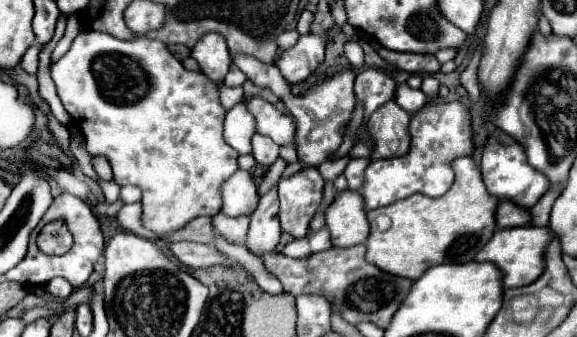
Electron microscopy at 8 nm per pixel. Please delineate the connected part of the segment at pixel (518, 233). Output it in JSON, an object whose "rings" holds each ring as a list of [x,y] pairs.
{"rings":[[[511,227],[511,229],[497,229],[493,237],[485,243],[485,247],[477,253],[475,261],[491,261],[501,271],[503,289],[509,287],[523,287],[529,285],[543,273],[543,251],[553,237],[549,227]]]}

